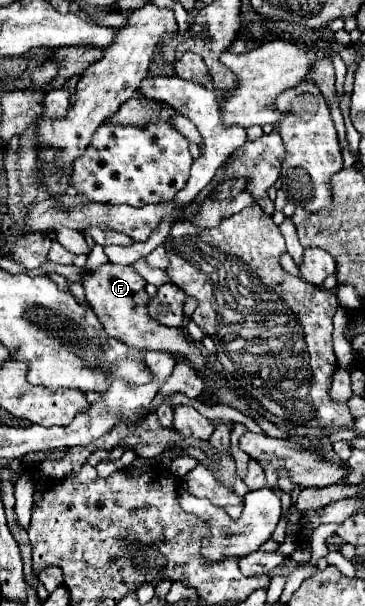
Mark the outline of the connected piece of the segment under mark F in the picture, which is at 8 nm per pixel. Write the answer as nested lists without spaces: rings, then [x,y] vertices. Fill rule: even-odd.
[[[104,264],[94,272],[88,272],[82,282],[86,290],[86,300],[90,302],[92,310],[100,318],[106,334],[110,338],[116,338],[128,346],[140,348],[140,350],[160,350],[160,352],[176,352],[184,354],[198,370],[206,366],[204,356],[200,350],[188,342],[186,334],[180,328],[168,328],[162,324],[156,324],[156,320],[150,320],[146,312],[148,294],[144,290],[146,280],[132,268],[132,266],[120,266],[120,264]]]

